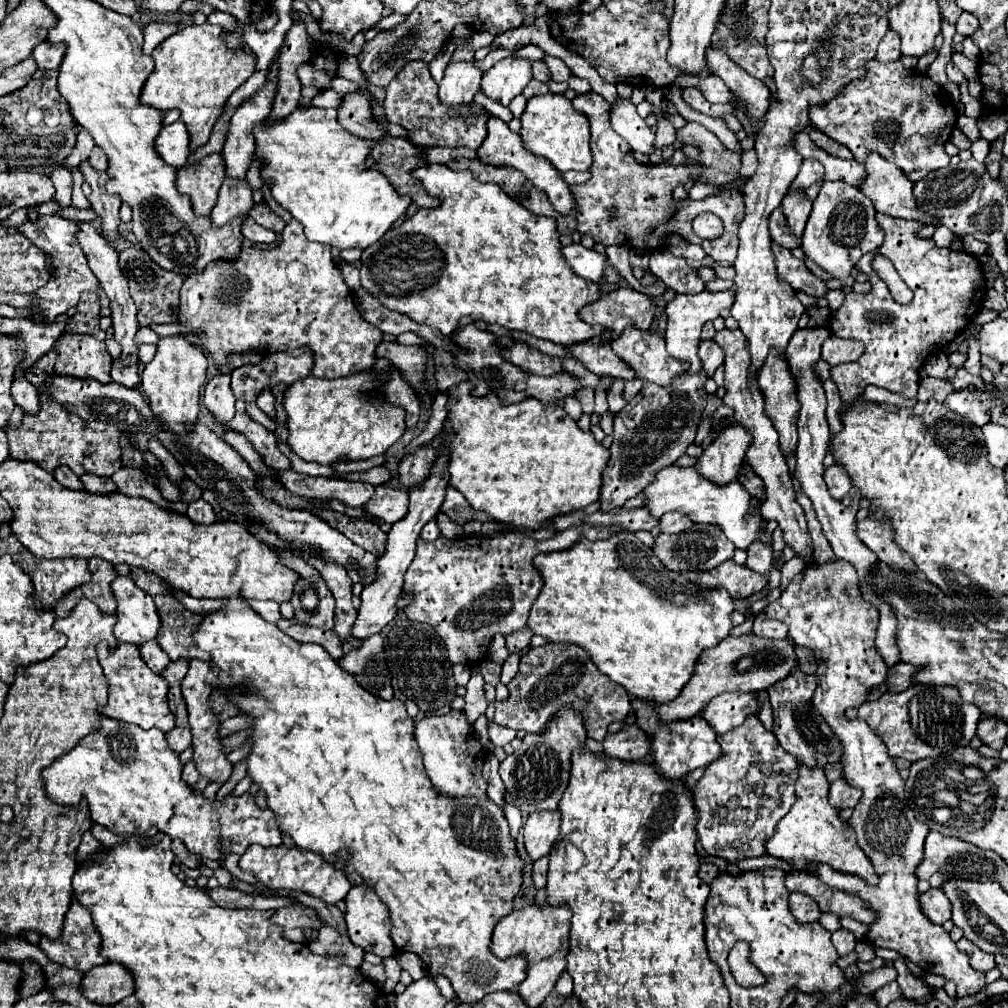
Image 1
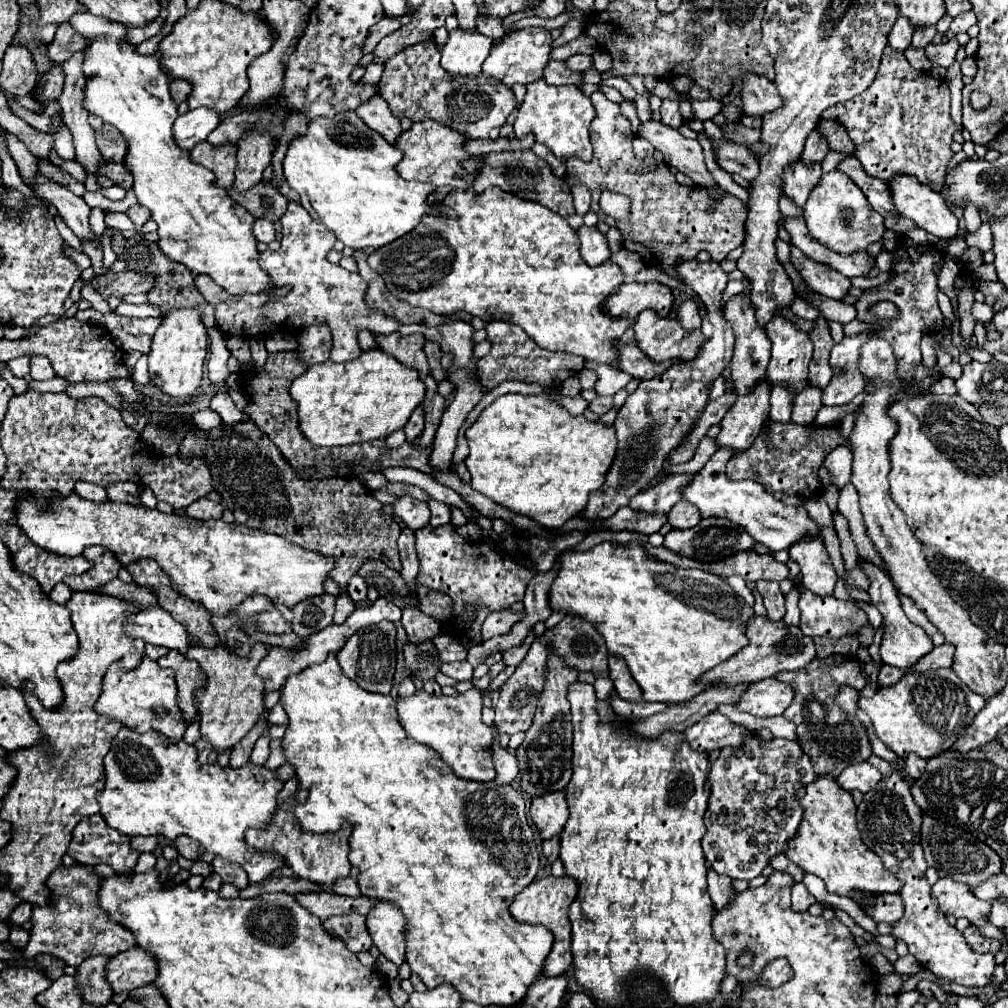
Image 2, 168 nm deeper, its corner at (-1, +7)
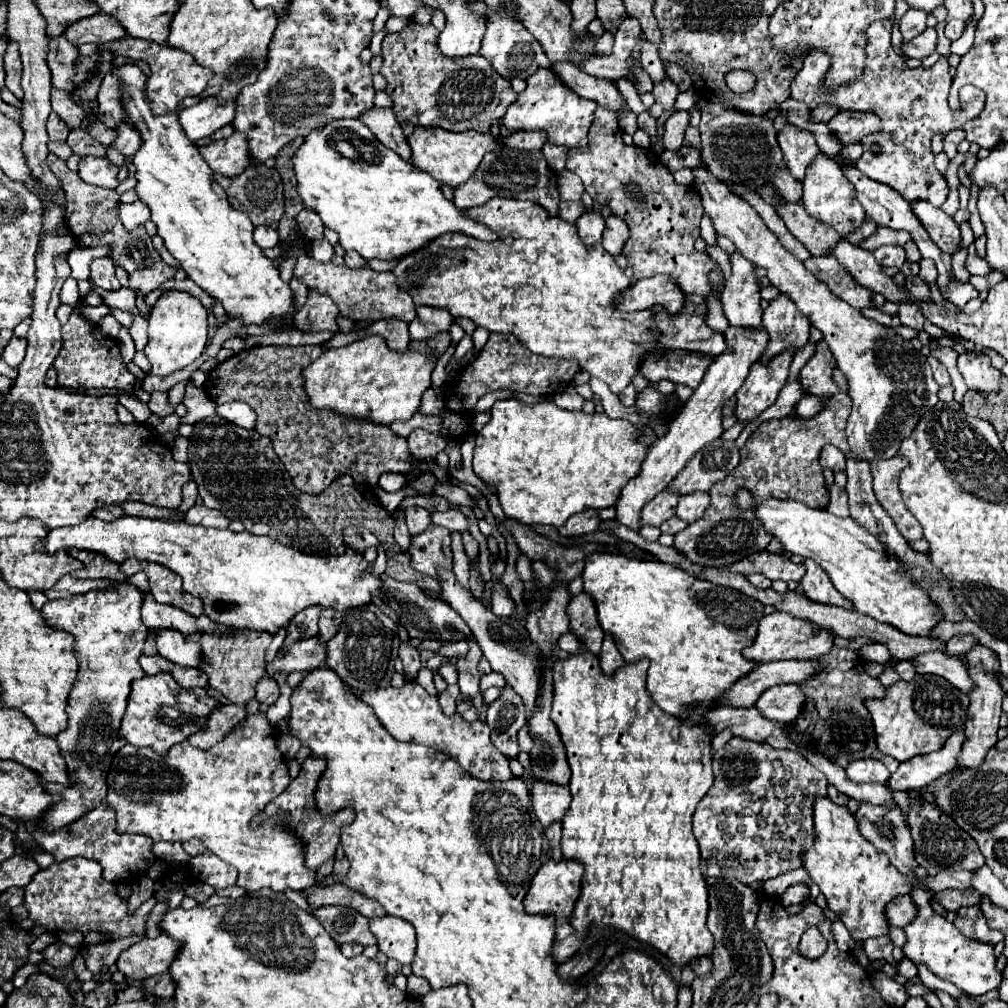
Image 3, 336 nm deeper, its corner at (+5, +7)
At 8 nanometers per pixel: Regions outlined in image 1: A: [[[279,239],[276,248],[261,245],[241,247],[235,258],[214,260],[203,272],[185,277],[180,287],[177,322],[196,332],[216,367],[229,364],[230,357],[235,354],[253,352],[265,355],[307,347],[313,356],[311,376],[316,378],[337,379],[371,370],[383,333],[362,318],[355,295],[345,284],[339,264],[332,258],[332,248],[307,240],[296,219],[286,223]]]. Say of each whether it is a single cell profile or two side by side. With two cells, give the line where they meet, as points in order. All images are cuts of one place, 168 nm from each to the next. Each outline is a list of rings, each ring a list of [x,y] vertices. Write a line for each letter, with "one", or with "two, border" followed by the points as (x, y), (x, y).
A: one

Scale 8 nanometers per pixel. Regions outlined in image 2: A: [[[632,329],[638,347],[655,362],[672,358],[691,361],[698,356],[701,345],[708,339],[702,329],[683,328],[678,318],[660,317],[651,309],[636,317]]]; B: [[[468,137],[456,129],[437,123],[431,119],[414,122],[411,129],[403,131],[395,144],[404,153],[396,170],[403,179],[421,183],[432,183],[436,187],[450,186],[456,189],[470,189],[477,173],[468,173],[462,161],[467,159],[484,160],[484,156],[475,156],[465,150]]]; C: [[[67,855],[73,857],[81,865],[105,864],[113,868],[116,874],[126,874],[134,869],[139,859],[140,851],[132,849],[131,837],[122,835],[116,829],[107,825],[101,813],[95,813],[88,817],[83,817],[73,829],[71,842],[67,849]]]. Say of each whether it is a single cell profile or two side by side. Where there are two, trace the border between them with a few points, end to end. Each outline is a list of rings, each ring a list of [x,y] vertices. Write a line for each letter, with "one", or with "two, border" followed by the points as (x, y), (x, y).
A: one
B: one
C: one

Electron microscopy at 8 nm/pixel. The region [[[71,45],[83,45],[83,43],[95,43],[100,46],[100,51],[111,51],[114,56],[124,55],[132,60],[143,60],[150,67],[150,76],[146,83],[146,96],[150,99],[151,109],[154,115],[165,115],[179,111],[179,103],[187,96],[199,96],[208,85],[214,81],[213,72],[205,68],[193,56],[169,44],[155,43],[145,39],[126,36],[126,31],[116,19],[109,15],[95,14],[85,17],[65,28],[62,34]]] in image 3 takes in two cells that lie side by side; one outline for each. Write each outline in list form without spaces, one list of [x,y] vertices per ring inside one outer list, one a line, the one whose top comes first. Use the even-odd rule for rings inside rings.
[[[95,14],[85,17],[65,28],[62,34],[71,45],[95,43],[96,45],[109,44],[126,37],[126,31],[116,19],[109,15]]]
[[[123,37],[118,41],[112,41],[109,44],[100,45],[100,51],[111,51],[114,56],[124,55],[132,60],[143,60],[150,67],[150,76],[146,83],[146,96],[150,99],[151,109],[154,115],[165,115],[179,111],[179,103],[187,96],[199,96],[208,85],[214,81],[213,72],[205,68],[193,56],[169,44],[155,43],[155,41],[146,41],[145,39]]]

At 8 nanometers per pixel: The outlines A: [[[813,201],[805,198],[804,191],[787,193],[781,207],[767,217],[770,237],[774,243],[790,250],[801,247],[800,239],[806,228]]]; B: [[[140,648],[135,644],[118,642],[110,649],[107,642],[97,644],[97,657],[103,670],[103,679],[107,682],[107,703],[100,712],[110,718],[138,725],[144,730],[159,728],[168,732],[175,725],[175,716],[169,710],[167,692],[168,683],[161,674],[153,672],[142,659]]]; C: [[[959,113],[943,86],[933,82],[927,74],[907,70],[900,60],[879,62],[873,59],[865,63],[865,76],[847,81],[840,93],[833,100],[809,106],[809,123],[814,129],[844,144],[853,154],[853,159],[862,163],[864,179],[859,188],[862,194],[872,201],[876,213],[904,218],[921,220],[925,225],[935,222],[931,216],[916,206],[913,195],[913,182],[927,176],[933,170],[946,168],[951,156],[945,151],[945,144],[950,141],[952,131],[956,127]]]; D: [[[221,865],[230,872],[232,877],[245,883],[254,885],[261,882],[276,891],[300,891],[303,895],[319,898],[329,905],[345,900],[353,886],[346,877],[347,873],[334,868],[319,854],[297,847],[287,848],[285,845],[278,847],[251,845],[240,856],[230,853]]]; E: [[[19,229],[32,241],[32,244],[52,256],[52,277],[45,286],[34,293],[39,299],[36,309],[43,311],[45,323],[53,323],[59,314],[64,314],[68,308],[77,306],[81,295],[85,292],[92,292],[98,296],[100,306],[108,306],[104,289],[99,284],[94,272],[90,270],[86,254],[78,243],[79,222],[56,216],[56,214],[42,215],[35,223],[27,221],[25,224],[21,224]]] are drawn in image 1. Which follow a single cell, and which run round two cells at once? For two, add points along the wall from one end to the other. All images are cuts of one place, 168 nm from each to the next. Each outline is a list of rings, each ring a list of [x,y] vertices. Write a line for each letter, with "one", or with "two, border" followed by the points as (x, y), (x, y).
A: two, border (781, 206), (786, 227), (799, 241)
B: one
C: two, border (862, 162), (863, 157), (870, 150), (875, 151), (891, 161), (912, 183)
D: two, border (240, 856), (238, 858), (238, 865), (244, 871), (251, 873), (258, 881)
E: one

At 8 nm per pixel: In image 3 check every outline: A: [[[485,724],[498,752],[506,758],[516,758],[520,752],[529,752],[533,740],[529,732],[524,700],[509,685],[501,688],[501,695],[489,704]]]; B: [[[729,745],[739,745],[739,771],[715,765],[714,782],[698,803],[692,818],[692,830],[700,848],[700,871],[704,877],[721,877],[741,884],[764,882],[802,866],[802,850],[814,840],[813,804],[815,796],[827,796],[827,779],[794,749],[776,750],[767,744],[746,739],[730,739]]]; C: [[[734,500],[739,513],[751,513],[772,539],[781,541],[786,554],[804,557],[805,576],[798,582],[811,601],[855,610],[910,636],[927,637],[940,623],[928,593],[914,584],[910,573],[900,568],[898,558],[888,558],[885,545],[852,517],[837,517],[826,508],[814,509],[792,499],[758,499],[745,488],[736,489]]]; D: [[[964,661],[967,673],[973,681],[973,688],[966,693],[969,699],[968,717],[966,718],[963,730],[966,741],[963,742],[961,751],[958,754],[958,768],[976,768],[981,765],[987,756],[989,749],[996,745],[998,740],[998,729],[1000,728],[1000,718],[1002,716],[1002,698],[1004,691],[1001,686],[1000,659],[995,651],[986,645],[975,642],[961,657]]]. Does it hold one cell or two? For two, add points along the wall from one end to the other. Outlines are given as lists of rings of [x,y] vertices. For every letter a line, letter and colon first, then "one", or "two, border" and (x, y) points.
A: two, border (527, 724), (516, 736), (516, 742), (520, 751)
B: one
C: two, border (804, 560), (812, 559), (825, 572), (833, 587), (852, 604), (854, 609)
D: one

